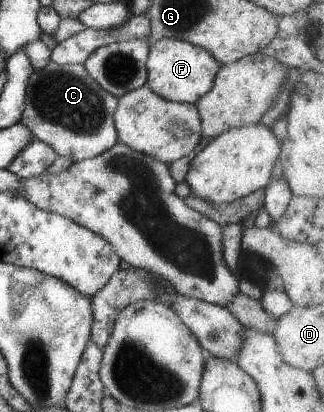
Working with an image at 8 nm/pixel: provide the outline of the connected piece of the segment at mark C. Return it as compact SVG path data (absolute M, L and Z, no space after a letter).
M49 60L45 67L32 69L31 75L27 77L25 103L18 123L25 125L31 131L33 138L49 145L58 156L69 157L72 163L77 163L101 155L118 141L113 117L117 103L118 98L99 87L82 64L57 65Z

